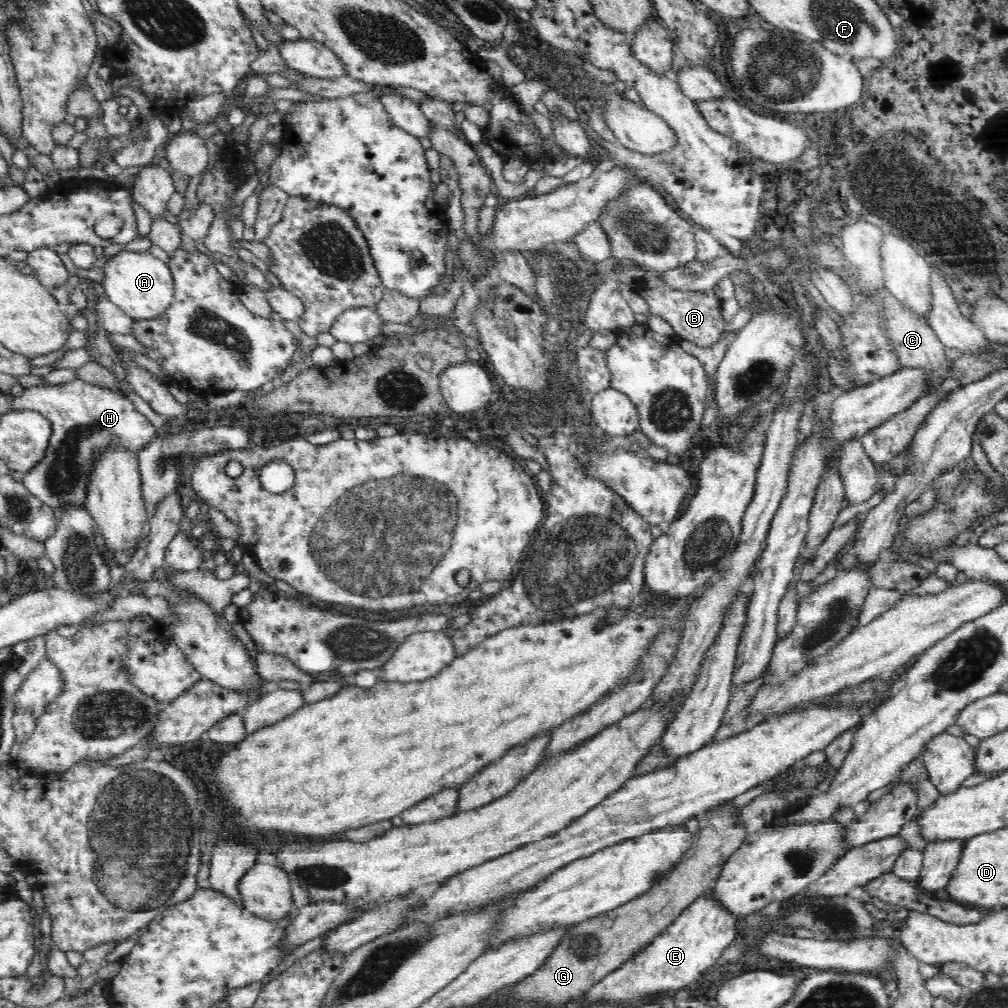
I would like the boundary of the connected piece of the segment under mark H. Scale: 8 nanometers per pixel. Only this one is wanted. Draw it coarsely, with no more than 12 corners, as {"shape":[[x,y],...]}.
{"shape":[[30,385],[10,412],[53,426],[22,480],[52,508],[85,502],[94,448],[158,432],[122,388]]}

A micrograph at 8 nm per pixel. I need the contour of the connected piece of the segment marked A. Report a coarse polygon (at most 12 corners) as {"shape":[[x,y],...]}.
{"shape":[[148,251],[108,258],[108,299],[136,321],[175,299],[169,263]]}

